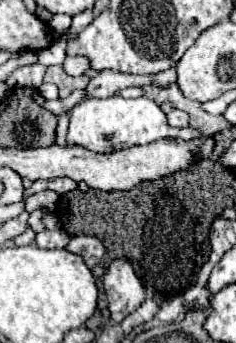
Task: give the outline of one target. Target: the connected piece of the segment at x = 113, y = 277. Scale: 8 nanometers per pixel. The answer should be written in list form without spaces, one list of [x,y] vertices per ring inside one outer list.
[[[116,259],[104,275],[108,309],[116,323],[122,323],[134,309],[144,303],[144,287],[126,259]]]

